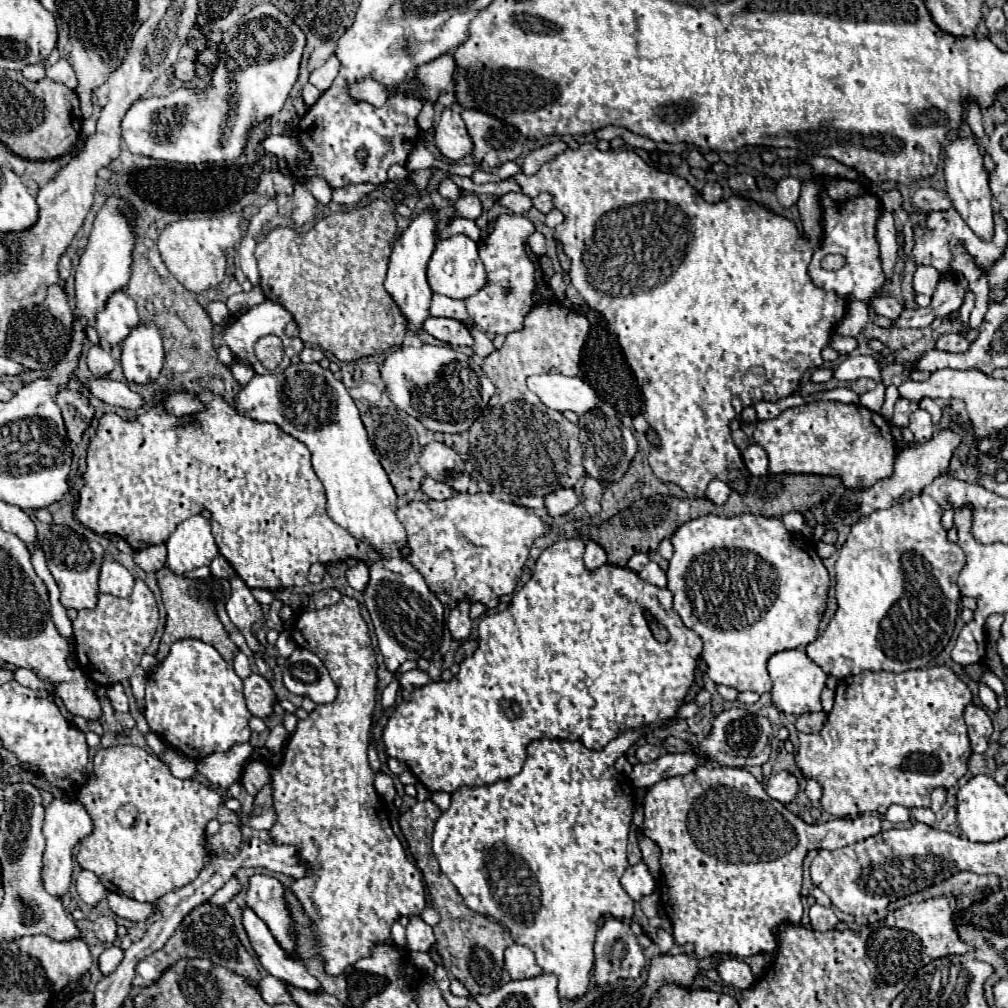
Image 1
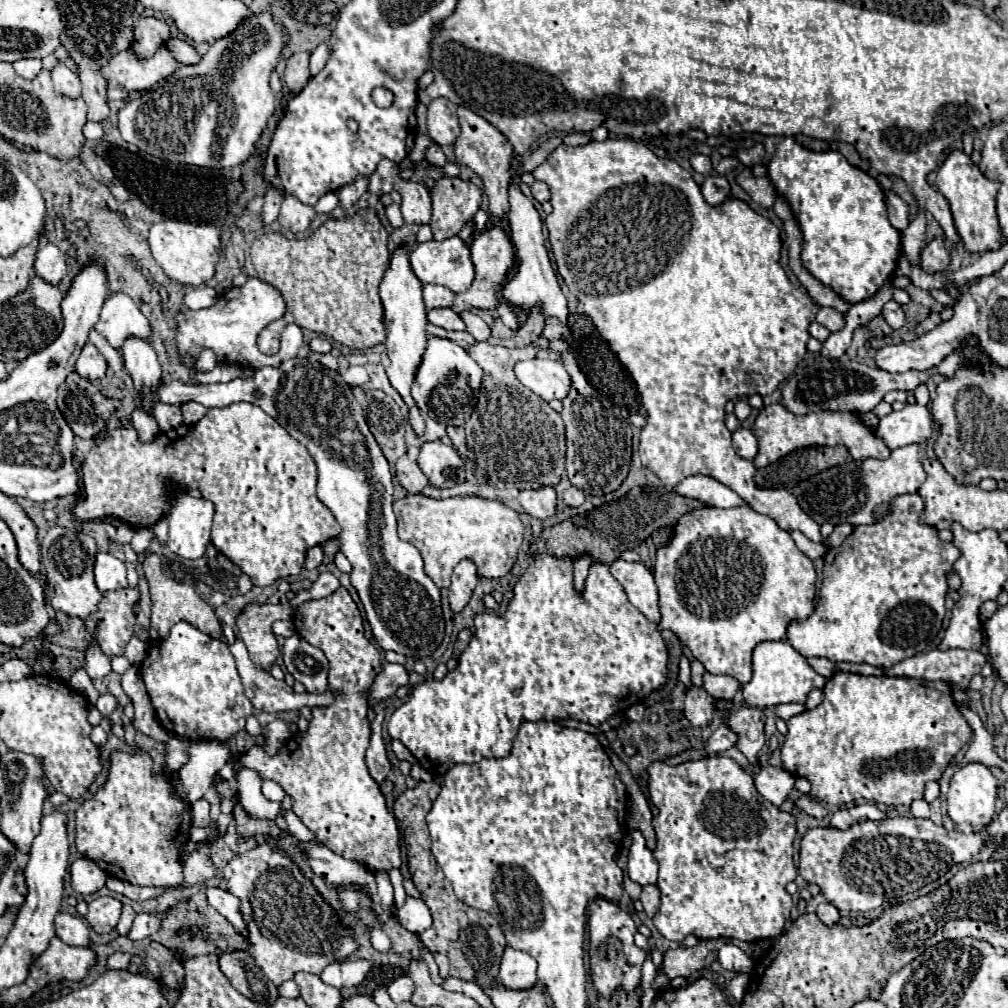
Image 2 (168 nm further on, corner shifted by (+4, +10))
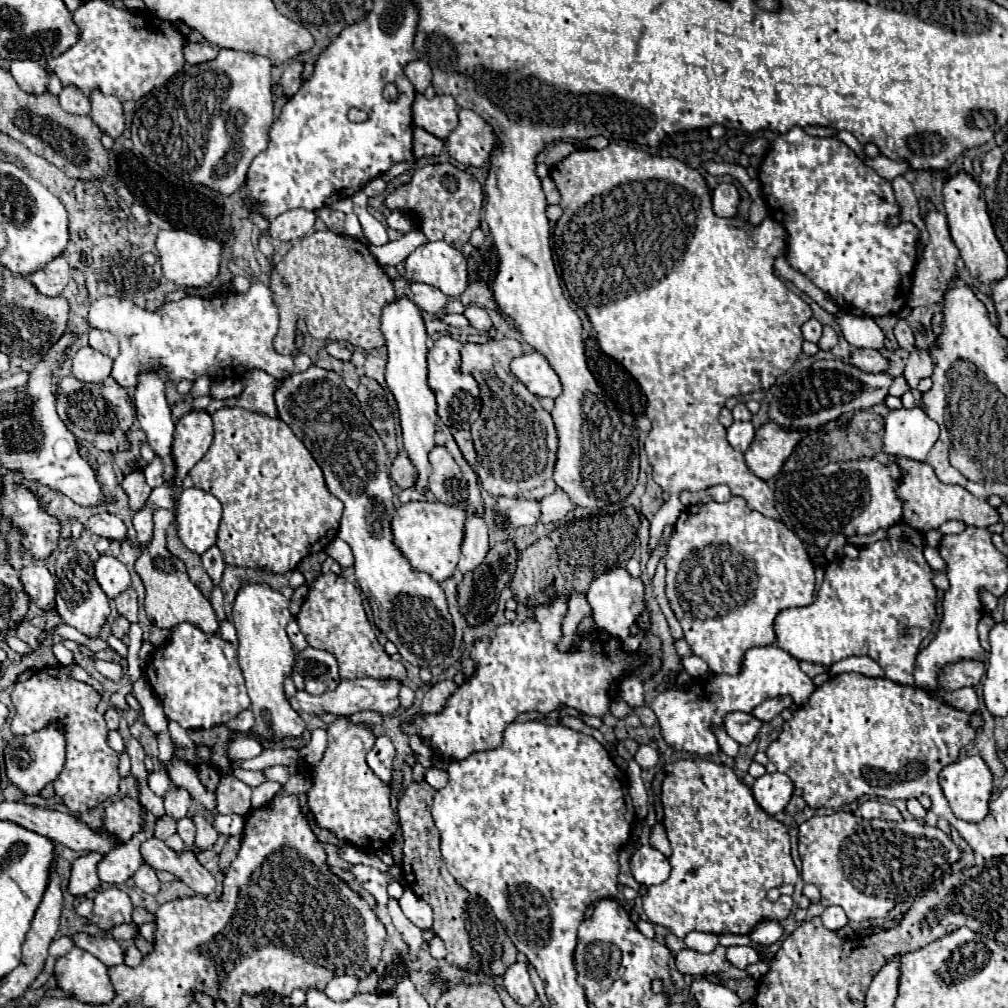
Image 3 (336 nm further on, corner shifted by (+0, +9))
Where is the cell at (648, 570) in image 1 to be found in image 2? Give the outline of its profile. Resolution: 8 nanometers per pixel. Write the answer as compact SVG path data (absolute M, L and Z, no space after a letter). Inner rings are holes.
M616 559L610 565L612 577L624 587L628 601L652 623L660 621L658 611L658 589L652 573L642 563L626 563Z

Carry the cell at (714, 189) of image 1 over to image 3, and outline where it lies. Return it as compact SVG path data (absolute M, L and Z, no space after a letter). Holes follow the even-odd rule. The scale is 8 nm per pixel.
M720 182L714 192L712 192L712 204L714 204L714 212L718 216L724 216L724 218L730 218L736 214L736 208L738 208L738 190L734 184L728 184L728 182Z

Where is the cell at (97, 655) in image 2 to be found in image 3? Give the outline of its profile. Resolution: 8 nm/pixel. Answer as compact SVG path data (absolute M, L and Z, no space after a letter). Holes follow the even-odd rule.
M102 554L94 564L94 570L100 588L106 592L108 598L116 598L130 588L130 572L118 558Z

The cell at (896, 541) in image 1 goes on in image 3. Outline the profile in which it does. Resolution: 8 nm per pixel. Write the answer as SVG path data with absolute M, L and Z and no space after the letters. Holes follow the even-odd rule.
M898 522L886 530L886 538L860 548L858 558L836 558L828 562L824 570L824 582L818 598L804 608L788 608L776 616L776 644L792 654L796 660L828 664L850 656L868 656L880 664L886 676L898 684L914 684L914 662L920 652L920 644L928 638L936 620L936 586L932 584L934 570L924 558L926 540L922 532L910 528L906 522Z

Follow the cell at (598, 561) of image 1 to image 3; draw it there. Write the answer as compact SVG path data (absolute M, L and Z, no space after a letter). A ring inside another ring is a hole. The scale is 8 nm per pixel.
M582 592L572 594L570 596L570 608L568 608L568 614L566 614L564 626L562 626L562 634L564 634L564 638L560 642L560 648L562 650L572 648L572 644L578 638L576 628L582 622L582 618L586 618L586 616L592 616L592 608L590 608L590 604L586 600L586 594L582 594Z

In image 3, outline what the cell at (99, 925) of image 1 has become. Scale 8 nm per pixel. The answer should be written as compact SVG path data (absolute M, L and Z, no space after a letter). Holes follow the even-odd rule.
M108 888L98 892L98 896L94 898L94 916L92 922L108 932L118 924L130 922L130 914L132 914L132 902L128 898L126 892L118 890L118 888Z

